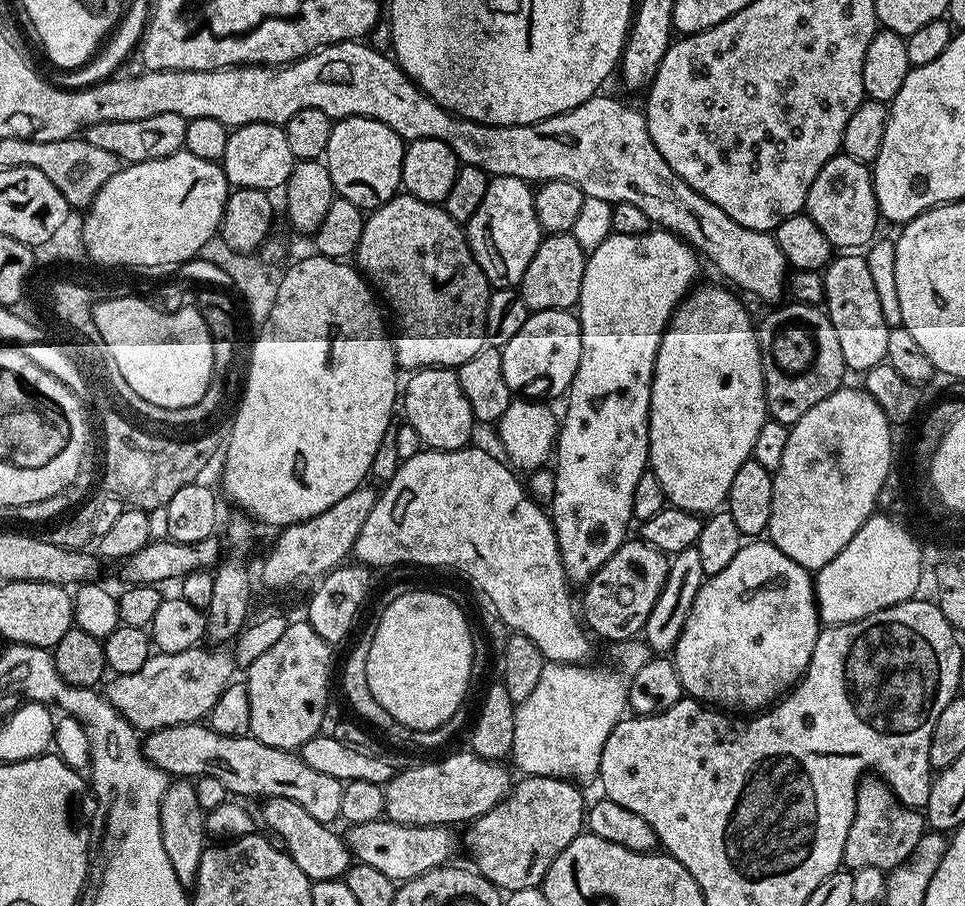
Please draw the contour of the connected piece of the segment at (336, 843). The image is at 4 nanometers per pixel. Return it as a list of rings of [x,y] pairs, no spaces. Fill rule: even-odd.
[[[269,796],[263,804],[264,824],[269,828],[267,831],[276,832],[277,841],[284,840],[280,841],[284,851],[298,866],[298,870],[306,874],[308,880],[339,880],[352,867],[354,857],[348,850],[348,841],[341,833],[339,836],[335,832],[335,827],[318,822],[318,818],[310,818],[310,814],[306,814],[298,802],[290,802],[290,798]]]

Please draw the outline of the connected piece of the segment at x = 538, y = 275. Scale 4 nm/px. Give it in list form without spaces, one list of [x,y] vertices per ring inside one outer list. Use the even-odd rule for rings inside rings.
[[[554,232],[541,239],[538,250],[534,250],[534,258],[530,258],[530,266],[526,266],[526,274],[522,274],[518,291],[526,306],[532,312],[542,310],[569,310],[577,307],[582,290],[582,274],[586,250],[572,237],[571,232]]]

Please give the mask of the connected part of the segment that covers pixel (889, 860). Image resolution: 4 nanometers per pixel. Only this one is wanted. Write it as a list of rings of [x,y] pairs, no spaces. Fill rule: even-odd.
[[[865,774],[856,788],[856,809],[846,834],[843,867],[848,870],[866,866],[894,869],[916,849],[921,835],[921,813],[903,804],[879,774]]]

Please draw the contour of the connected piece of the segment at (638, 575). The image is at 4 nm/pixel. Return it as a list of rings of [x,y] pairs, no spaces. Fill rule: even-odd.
[[[625,539],[620,548],[614,550],[614,554],[610,554],[610,558],[606,558],[606,562],[602,562],[598,571],[583,585],[583,623],[609,642],[639,637],[644,631],[646,618],[650,618],[650,610],[654,610],[654,602],[658,602],[658,594],[662,594],[669,563],[665,553],[659,552],[646,541]]]

